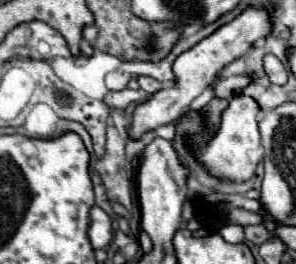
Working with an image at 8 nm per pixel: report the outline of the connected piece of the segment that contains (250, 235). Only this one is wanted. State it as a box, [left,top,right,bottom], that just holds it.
[245,225,269,245]

